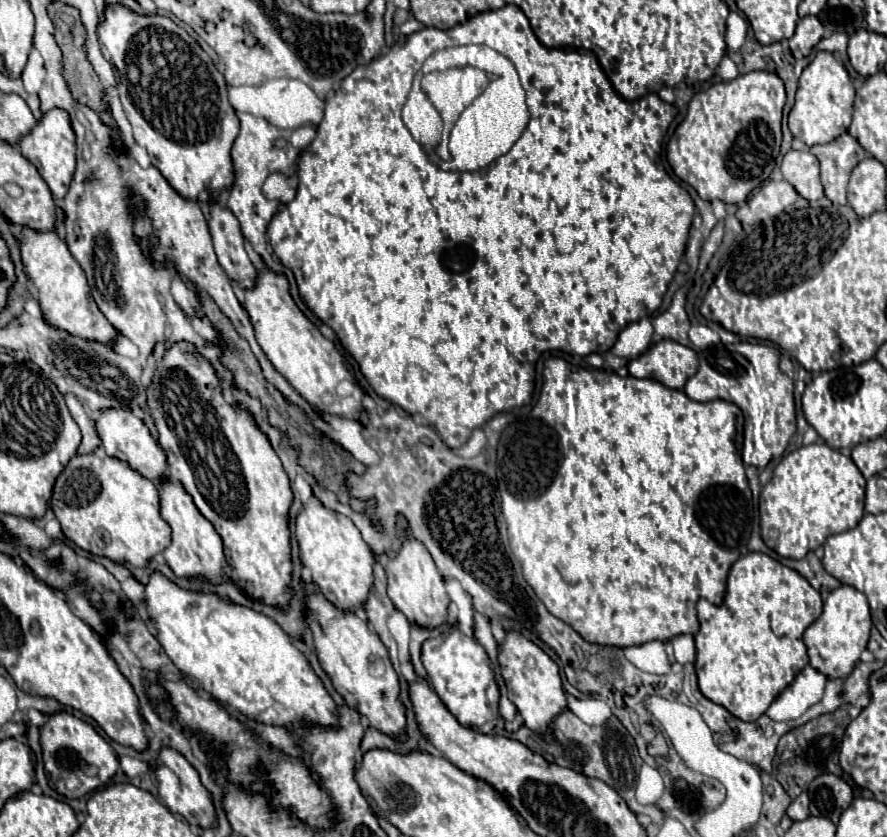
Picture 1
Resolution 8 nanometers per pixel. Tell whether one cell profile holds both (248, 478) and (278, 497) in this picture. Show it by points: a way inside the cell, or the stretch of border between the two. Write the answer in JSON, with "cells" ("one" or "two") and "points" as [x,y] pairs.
{"cells":"one","points":[[262,496]]}

